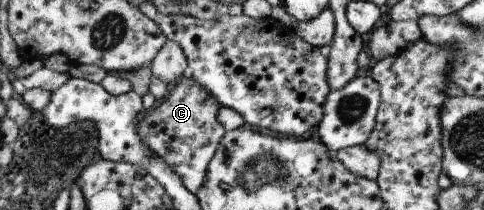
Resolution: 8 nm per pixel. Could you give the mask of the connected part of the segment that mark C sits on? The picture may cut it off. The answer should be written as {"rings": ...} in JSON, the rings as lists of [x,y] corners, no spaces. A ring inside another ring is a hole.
{"rings":[[[188,74],[175,84],[159,106],[145,113],[139,121],[139,135],[151,153],[166,160],[182,177],[185,187],[194,194],[206,183],[211,160],[227,132],[218,118],[222,107],[213,94]]]}

